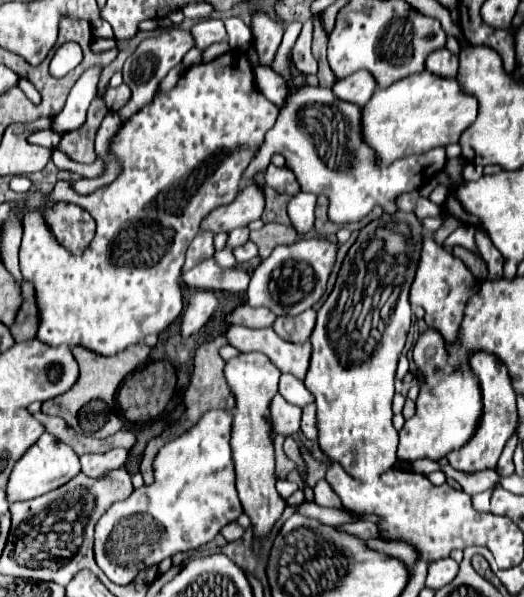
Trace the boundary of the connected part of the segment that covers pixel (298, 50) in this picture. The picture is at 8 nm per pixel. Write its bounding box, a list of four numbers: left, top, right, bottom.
[293,20,318,75]

